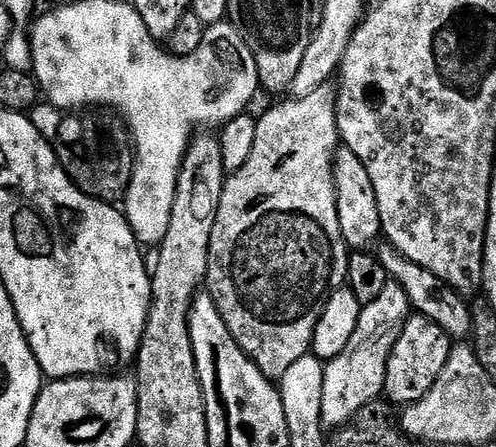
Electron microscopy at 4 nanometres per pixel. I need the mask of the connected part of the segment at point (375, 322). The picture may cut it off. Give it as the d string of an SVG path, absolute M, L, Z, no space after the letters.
M398 281L387 282L384 289L381 290L381 295L360 310L357 329L353 329L353 337L349 337L349 345L345 345L342 353L336 359L330 360L323 368L325 385L321 397L321 413L323 414L324 428L346 428L362 407L366 407L368 403L376 402L380 398L378 395L384 394L387 386L387 362L391 356L391 350L395 342L399 340L399 332L412 311L412 304L407 299L406 291Z

